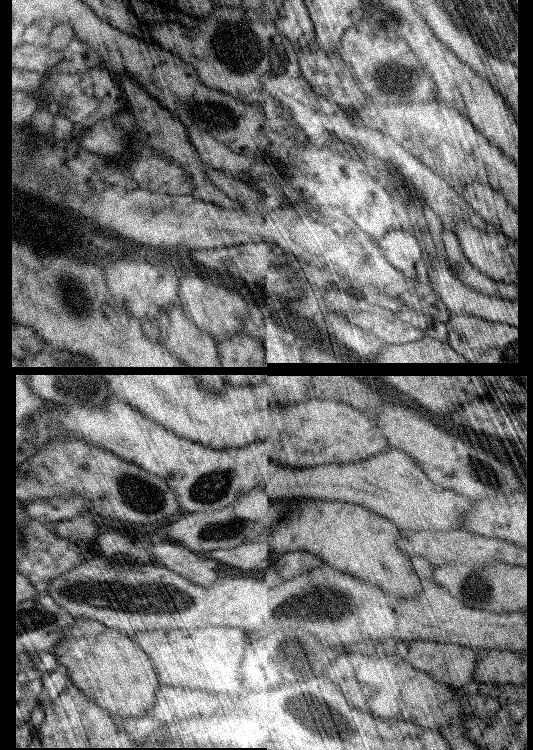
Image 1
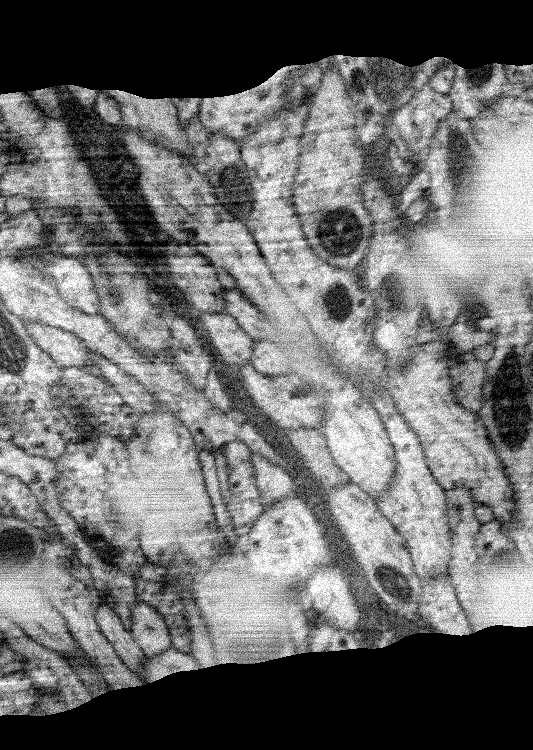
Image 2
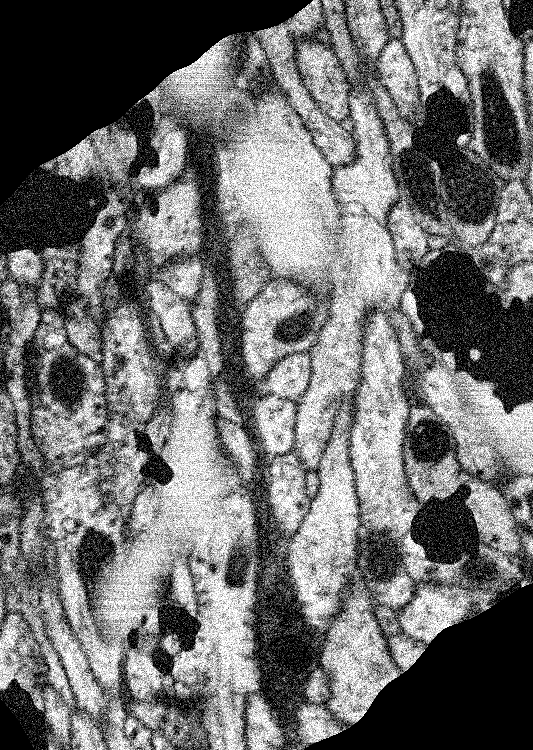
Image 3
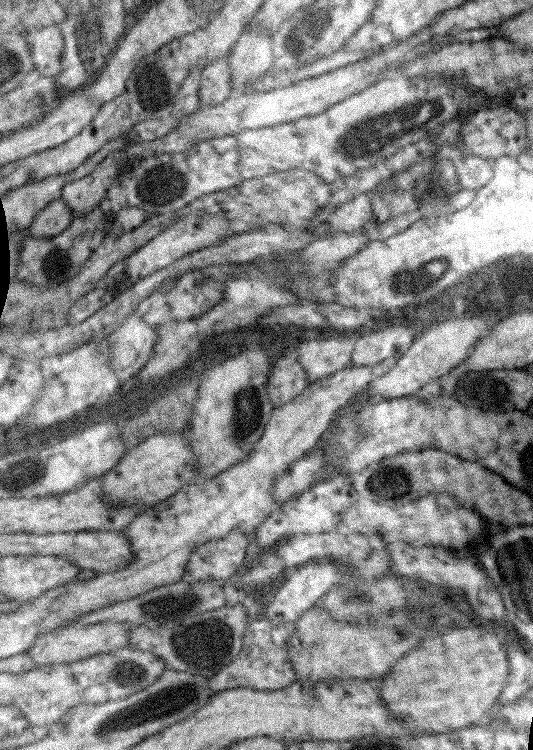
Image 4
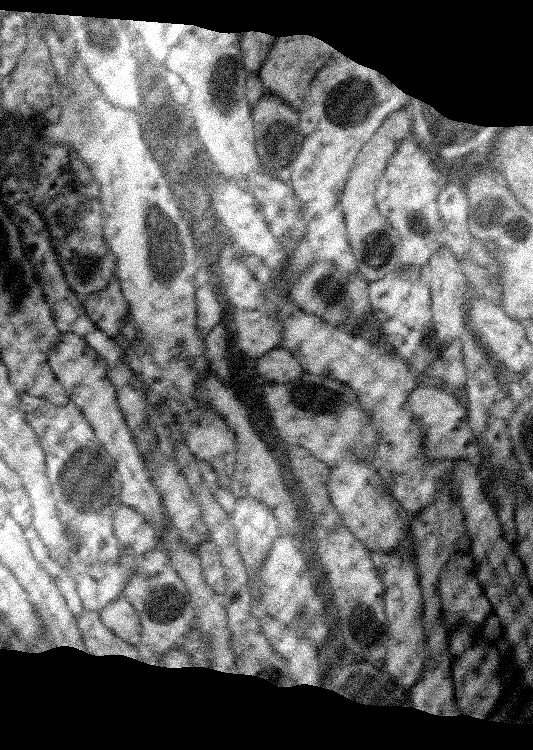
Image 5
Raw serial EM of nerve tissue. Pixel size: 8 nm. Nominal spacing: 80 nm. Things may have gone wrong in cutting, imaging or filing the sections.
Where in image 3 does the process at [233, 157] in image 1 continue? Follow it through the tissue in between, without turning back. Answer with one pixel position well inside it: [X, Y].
[145, 509]

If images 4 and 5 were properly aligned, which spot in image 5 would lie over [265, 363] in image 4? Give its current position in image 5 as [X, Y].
[265, 382]

